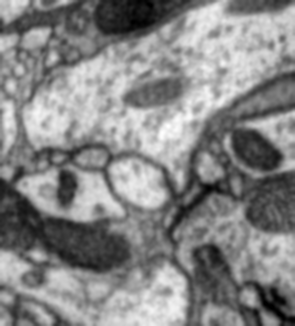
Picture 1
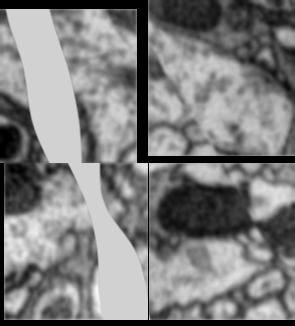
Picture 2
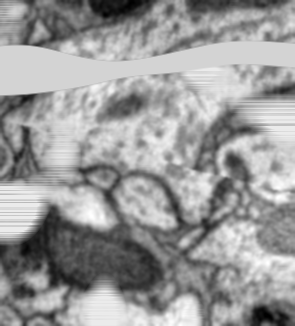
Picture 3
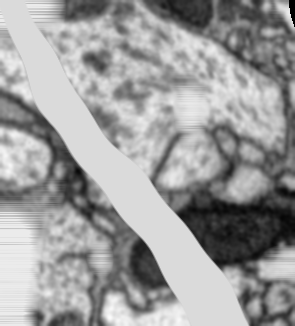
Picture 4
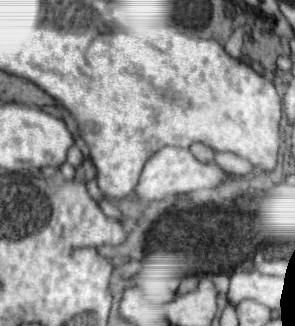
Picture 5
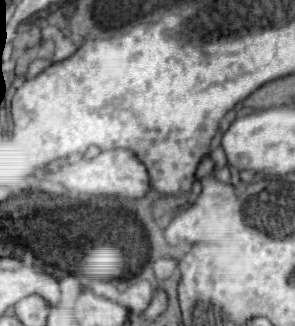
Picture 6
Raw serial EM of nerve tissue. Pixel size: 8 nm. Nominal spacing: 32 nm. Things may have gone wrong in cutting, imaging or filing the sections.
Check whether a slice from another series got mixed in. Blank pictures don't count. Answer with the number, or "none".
none

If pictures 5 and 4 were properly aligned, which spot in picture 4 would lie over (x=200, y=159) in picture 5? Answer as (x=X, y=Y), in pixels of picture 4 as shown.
(x=224, y=146)

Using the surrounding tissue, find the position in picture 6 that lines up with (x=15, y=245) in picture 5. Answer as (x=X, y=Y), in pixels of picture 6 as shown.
(x=277, y=244)

